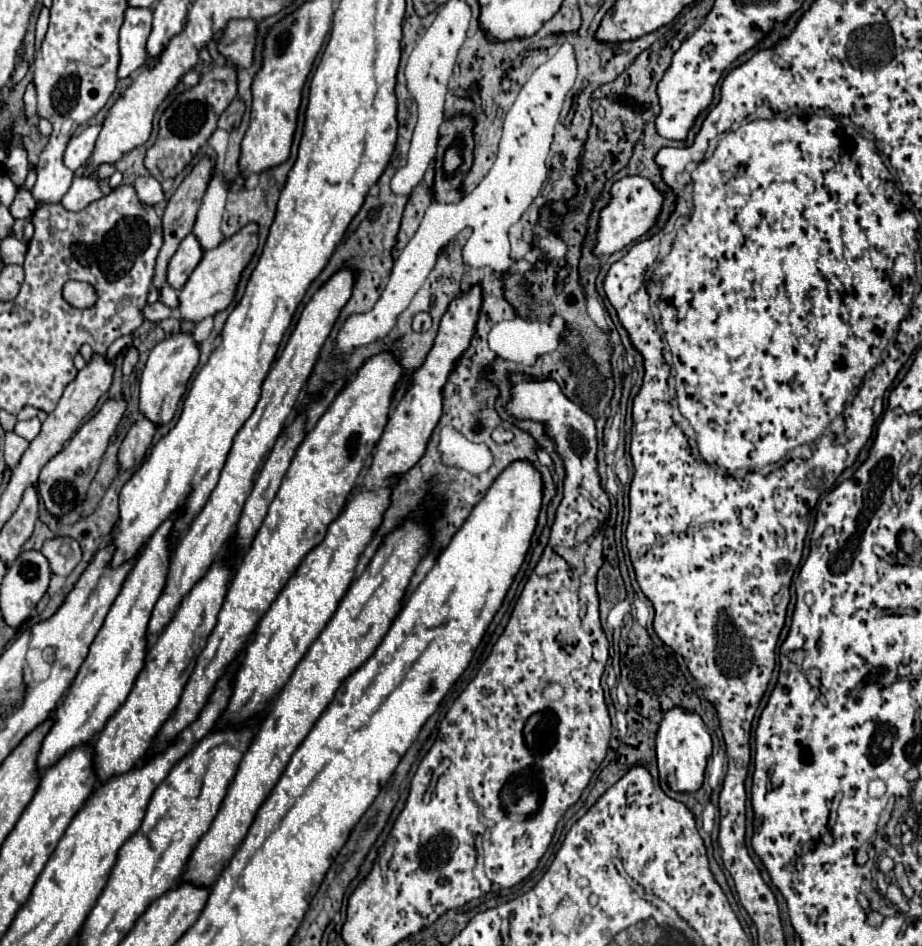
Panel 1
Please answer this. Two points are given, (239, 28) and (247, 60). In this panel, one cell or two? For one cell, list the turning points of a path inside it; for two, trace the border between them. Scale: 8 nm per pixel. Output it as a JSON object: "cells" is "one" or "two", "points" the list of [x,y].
{"cells":"one","points":[[241,44]]}

